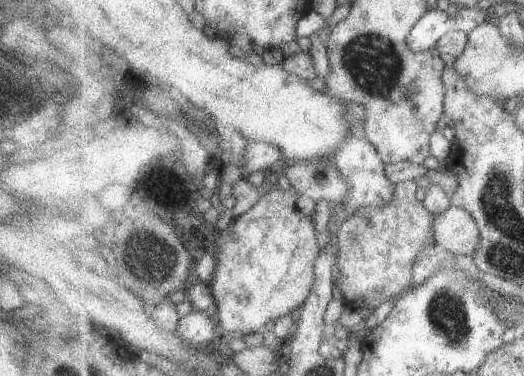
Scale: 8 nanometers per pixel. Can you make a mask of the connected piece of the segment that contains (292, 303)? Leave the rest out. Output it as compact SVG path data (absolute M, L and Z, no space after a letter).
M294 188L287 190L272 189L268 194L265 194L248 212L243 215L236 217L223 231L218 231L219 237L218 248L216 248L215 255L217 257L217 269L214 278L211 280L212 292L215 298L214 313L217 323L219 324L219 330L222 337L226 336L243 336L244 334L252 334L253 332L261 332L270 322L270 320L276 321L279 318L285 317L286 315L296 314L297 308L302 308L303 304L307 301L307 298L311 296L311 290L314 289L315 284L315 264L317 258L322 252L322 240L316 232L316 224L314 224L314 218L308 214L304 214L304 210L300 210L300 206L296 206L296 198L298 192Z

